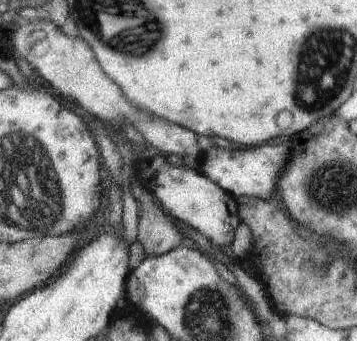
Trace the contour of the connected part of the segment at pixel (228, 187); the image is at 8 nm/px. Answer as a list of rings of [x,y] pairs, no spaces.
[[[290,141],[278,145],[261,144],[253,146],[252,149],[239,150],[212,146],[202,151],[201,161],[196,165],[196,169],[234,198],[247,196],[265,200],[273,195],[278,175],[286,164],[289,152]]]

